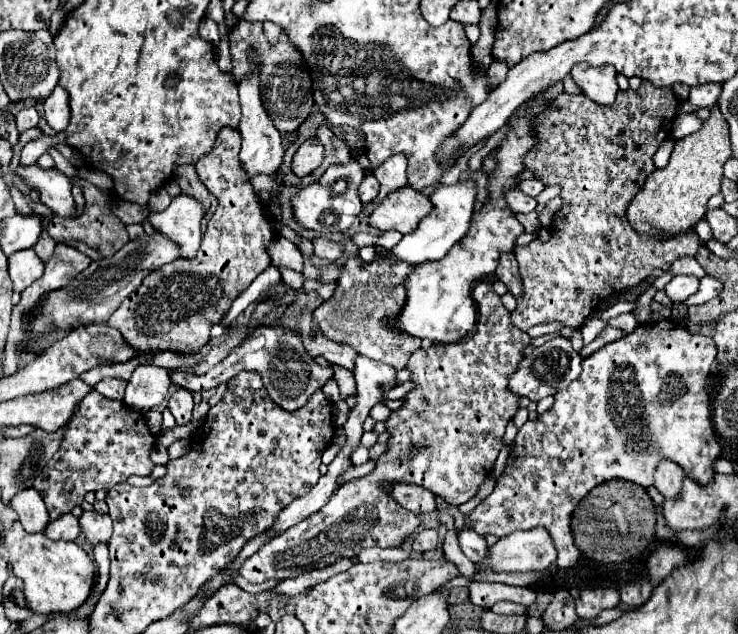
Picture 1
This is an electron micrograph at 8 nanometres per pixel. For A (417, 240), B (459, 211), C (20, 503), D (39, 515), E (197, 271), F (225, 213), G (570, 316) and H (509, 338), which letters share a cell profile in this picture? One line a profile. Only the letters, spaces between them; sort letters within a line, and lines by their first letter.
A B
C D
E F
G
H

